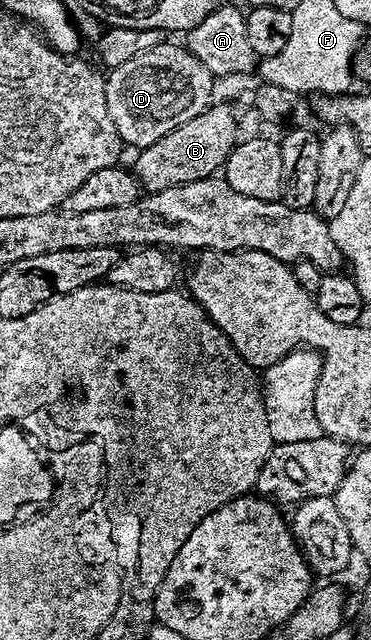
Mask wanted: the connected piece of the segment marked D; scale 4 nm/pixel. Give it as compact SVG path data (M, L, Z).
M165 44L152 47L121 66L112 68L104 84L106 108L110 108L110 120L114 120L114 128L121 143L128 145L129 142L135 148L143 148L162 140L166 132L174 132L174 128L194 120L213 101L212 83L214 77L207 70L206 64L200 63L183 45Z

